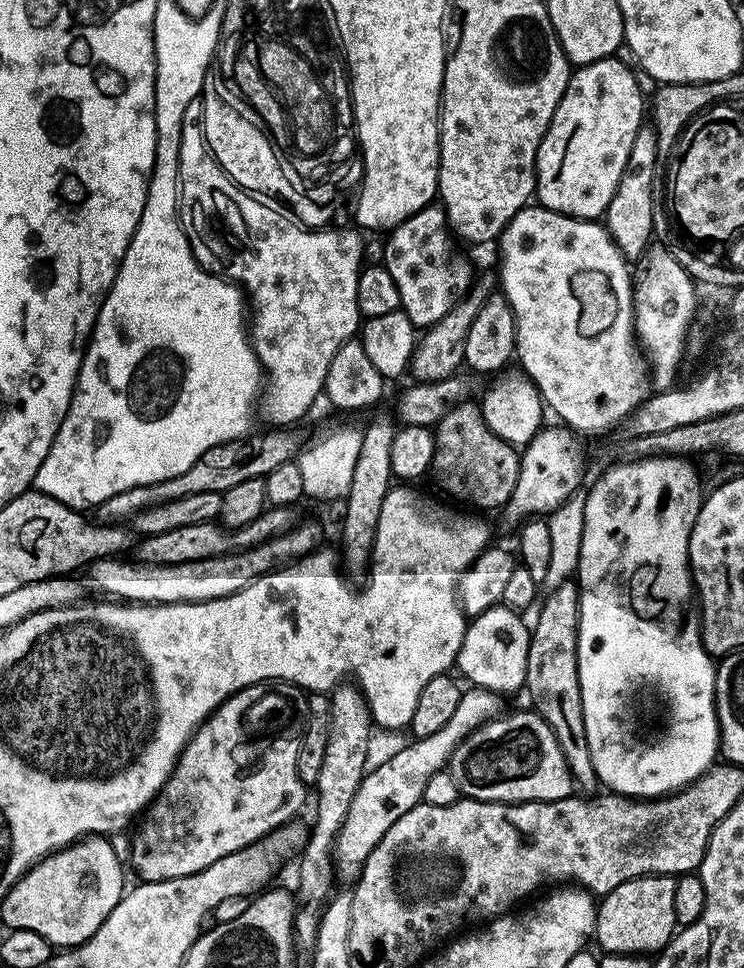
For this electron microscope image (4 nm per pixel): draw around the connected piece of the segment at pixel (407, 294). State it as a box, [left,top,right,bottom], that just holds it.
[383,202,474,330]

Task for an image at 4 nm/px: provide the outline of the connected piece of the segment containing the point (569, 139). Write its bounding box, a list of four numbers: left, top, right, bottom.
[535,58,646,221]

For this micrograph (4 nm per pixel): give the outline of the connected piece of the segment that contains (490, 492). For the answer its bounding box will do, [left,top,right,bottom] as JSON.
[430,402,521,510]

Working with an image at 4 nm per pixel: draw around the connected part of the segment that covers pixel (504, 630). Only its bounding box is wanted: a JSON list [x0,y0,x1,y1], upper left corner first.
[455,606,529,694]

